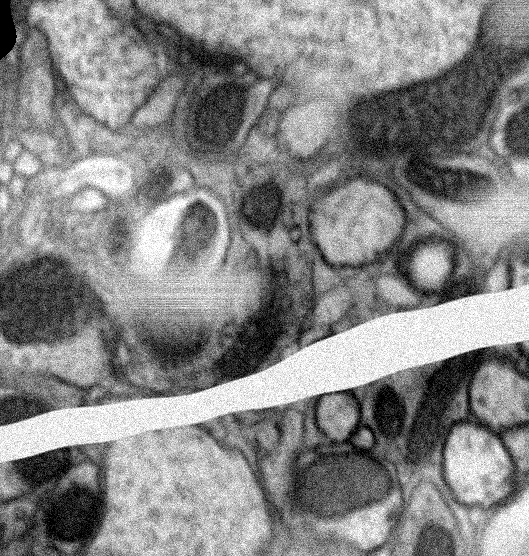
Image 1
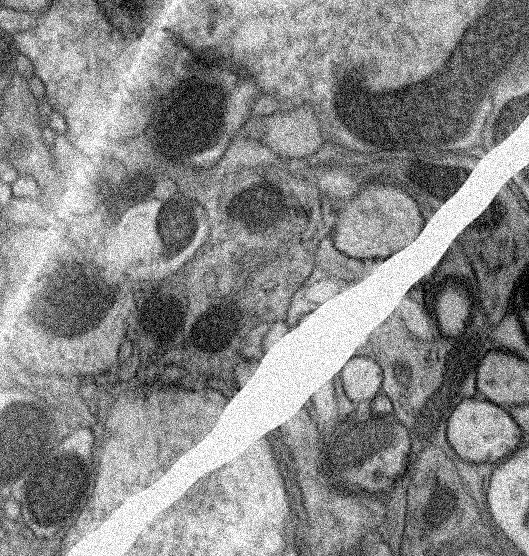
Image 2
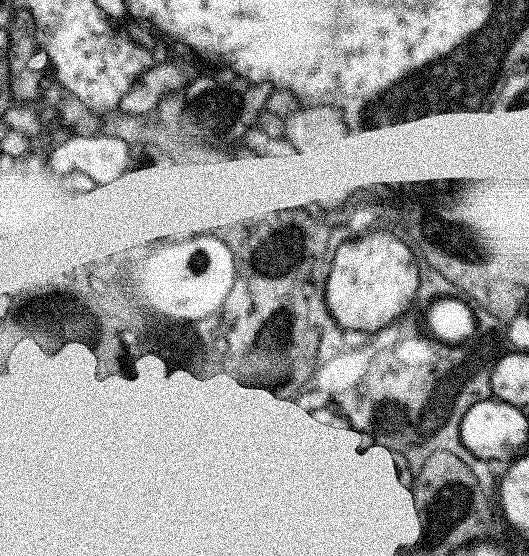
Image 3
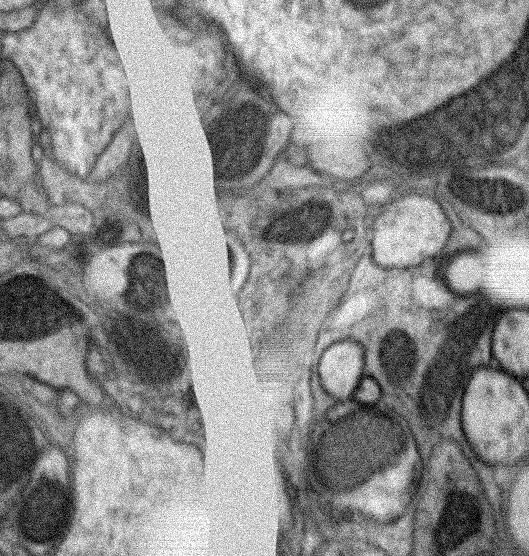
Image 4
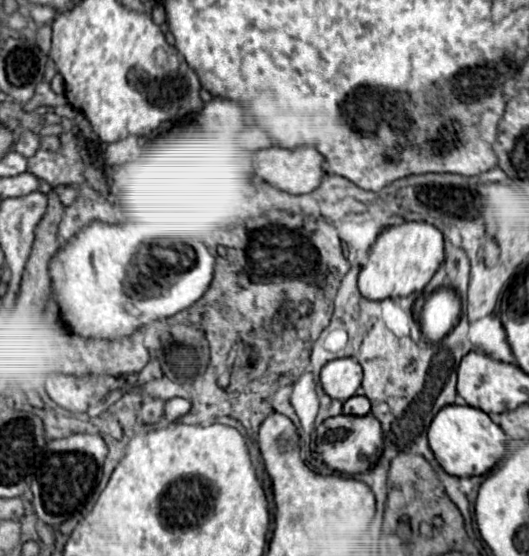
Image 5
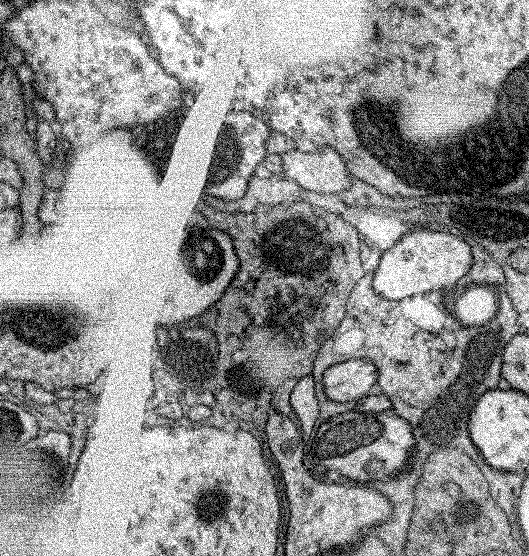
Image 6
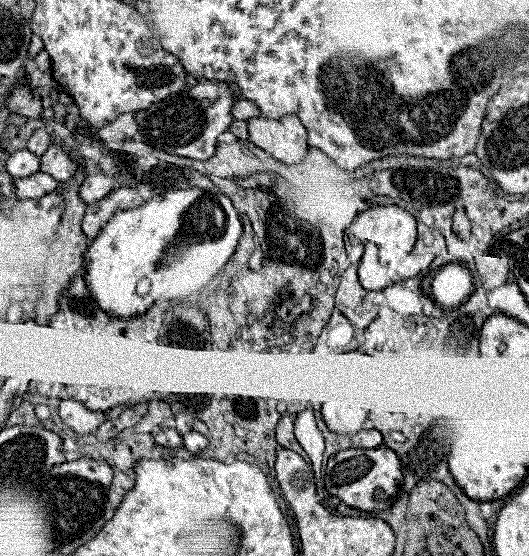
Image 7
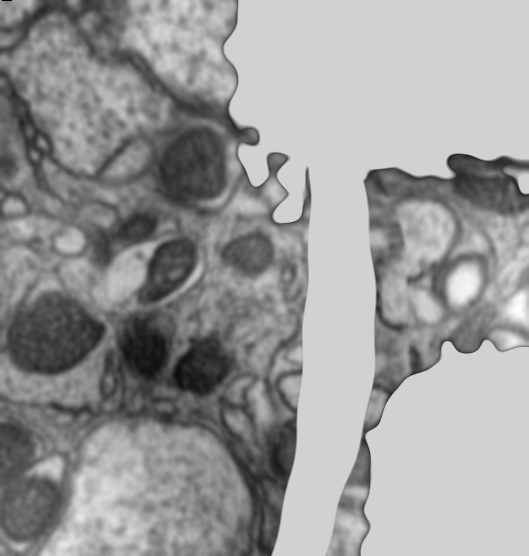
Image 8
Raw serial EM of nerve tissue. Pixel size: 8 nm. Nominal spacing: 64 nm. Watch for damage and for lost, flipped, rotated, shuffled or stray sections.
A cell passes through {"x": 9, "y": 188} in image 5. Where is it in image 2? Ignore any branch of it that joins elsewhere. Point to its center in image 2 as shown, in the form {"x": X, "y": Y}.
{"x": 22, "y": 211}

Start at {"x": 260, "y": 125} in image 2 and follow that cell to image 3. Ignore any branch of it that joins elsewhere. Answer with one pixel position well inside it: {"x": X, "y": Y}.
{"x": 273, "y": 126}

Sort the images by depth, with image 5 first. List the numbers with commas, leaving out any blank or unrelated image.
5, 7, 6, 2, 8, 4, 1, 3

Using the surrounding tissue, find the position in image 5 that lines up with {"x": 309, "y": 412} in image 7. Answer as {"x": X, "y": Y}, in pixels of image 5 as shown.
{"x": 307, "y": 374}

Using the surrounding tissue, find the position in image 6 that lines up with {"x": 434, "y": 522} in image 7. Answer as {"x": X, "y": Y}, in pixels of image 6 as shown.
{"x": 454, "y": 496}

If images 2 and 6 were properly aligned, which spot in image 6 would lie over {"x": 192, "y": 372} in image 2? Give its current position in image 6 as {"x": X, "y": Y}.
{"x": 225, "y": 413}

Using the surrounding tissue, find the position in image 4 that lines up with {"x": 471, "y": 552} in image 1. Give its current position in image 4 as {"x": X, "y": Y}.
{"x": 498, "y": 514}

